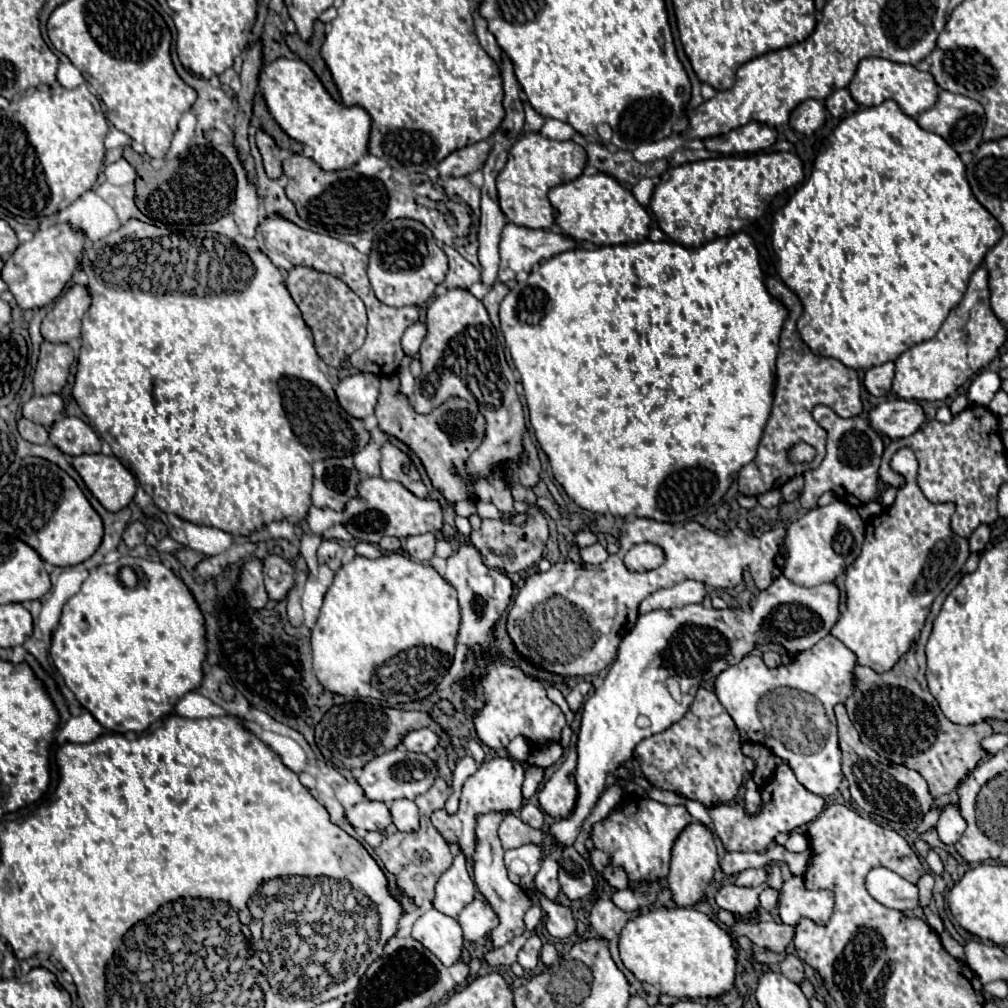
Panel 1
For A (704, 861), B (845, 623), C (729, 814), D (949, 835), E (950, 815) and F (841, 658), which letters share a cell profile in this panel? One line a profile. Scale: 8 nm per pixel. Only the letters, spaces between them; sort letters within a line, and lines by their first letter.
A
B
C
D E
F

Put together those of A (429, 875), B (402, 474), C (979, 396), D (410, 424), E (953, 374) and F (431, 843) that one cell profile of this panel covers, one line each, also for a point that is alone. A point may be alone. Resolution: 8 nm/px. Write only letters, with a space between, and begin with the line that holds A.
A F
B
C
D
E

